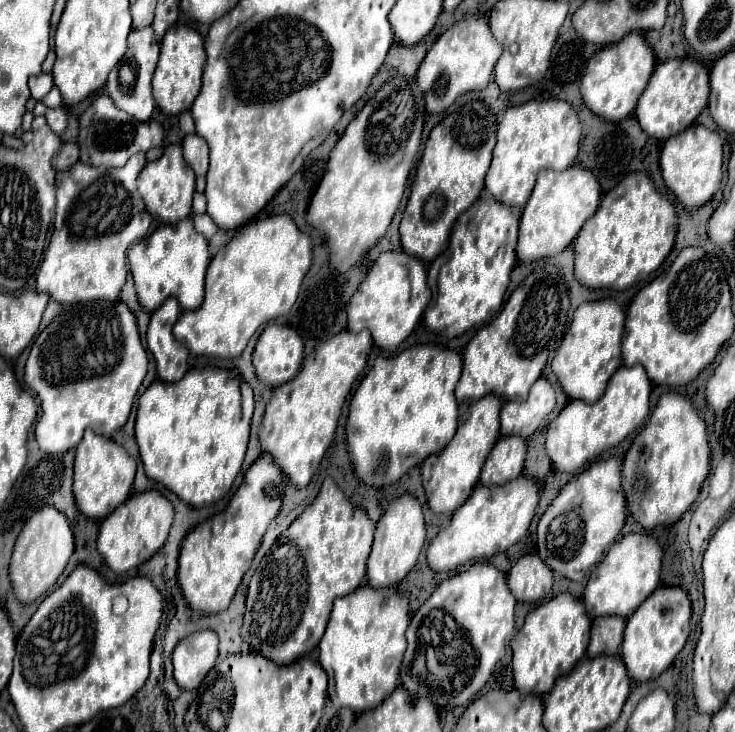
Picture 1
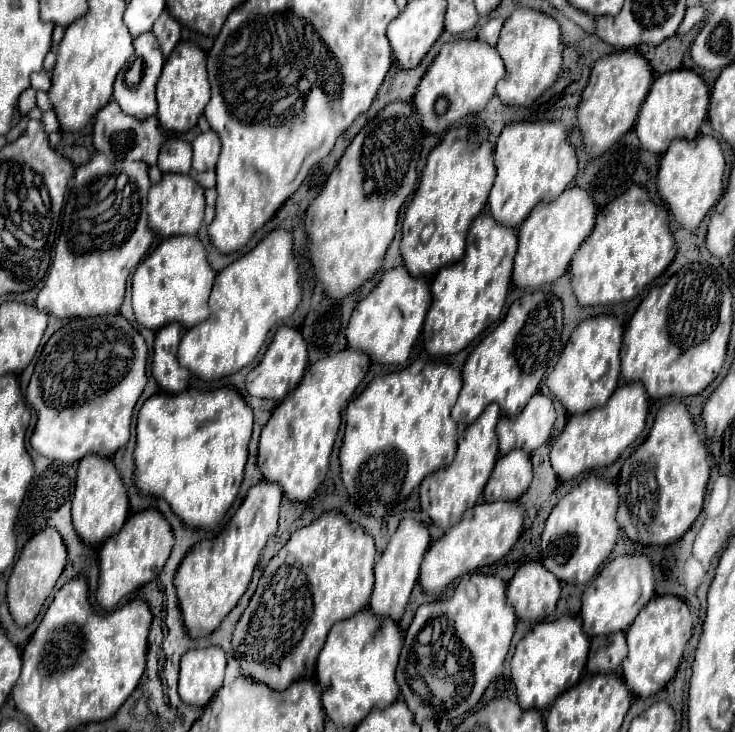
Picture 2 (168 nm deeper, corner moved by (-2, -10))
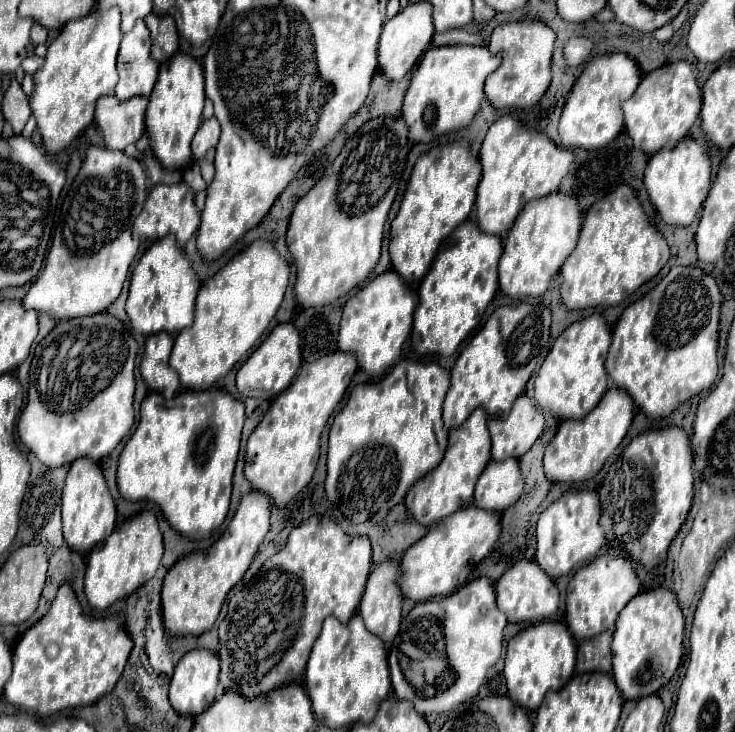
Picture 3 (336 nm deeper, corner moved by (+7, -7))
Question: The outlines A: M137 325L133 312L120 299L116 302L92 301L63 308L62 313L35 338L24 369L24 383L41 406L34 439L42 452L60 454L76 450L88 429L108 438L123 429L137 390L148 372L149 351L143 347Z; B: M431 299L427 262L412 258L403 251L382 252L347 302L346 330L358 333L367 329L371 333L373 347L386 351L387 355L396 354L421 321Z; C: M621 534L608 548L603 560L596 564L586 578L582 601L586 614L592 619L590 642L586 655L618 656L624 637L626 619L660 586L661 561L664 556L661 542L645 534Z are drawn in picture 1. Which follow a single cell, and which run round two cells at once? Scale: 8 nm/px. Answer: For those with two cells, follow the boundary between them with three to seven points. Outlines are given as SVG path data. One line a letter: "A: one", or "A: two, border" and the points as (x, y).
A: one
B: one
C: two, border (592, 619), (603, 614), (618, 615), (625, 619)

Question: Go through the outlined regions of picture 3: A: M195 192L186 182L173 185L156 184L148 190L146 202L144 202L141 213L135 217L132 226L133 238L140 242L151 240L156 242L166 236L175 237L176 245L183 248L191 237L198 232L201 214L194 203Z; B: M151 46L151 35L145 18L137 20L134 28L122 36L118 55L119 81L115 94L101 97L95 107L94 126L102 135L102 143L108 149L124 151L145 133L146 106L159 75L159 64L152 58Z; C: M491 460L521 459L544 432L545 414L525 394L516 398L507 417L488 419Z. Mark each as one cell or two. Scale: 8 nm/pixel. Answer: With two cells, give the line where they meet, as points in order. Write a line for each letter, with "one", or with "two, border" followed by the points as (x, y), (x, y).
A: one
B: two, border (114, 94), (122, 99), (135, 95), (148, 97)
C: one

